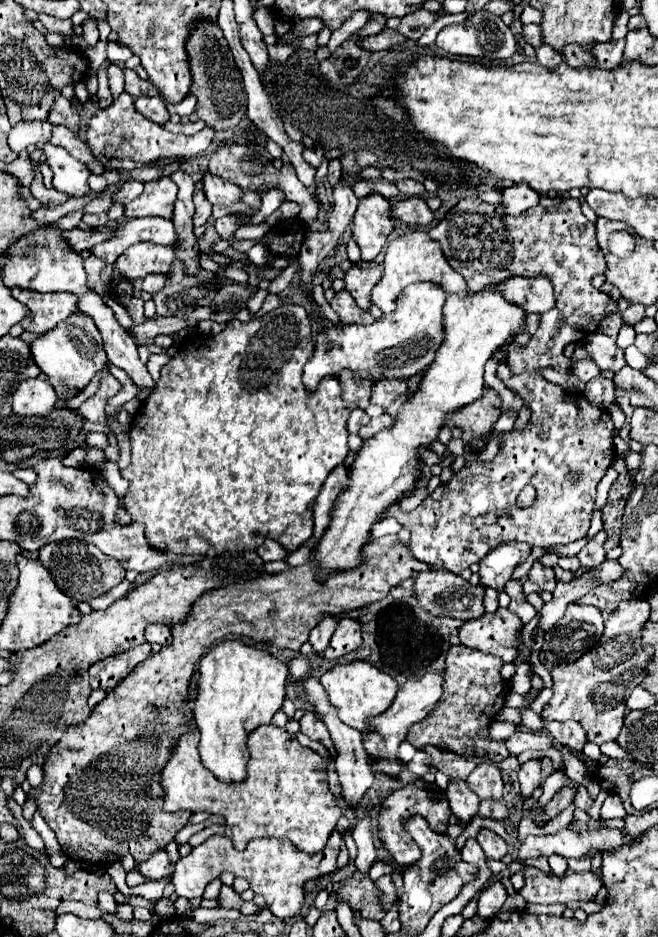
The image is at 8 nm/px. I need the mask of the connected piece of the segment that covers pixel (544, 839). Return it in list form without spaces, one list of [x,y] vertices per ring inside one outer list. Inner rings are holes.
[[[573,820],[567,828],[553,836],[527,836],[519,848],[519,856],[523,862],[527,858],[551,854],[561,854],[563,858],[581,858],[591,856],[593,850],[607,852],[609,848],[627,844],[629,840],[631,836],[627,836],[623,830],[601,828],[595,820],[591,820],[591,824]]]

